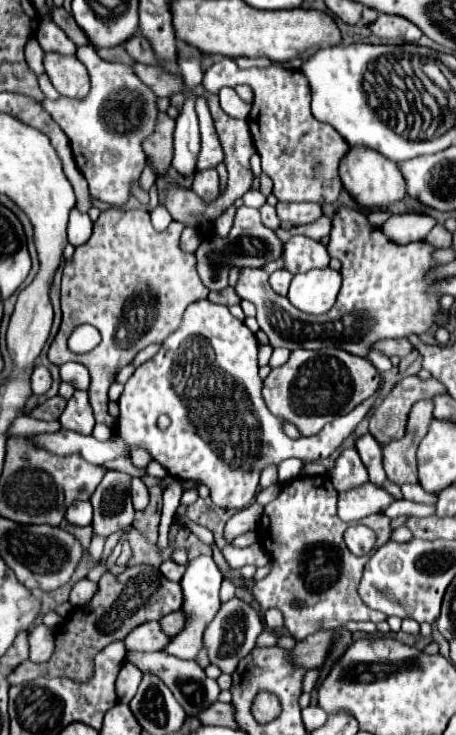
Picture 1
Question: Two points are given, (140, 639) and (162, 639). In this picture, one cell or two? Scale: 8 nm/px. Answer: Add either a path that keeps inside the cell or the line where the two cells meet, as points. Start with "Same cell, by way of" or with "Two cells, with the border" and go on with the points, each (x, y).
Same cell, by way of (151, 643)

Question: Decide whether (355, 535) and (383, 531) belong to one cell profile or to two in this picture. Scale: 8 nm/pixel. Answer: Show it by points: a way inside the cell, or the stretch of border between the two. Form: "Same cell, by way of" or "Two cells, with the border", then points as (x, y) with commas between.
Two cells, with the border (357, 524), (368, 526), (369, 528), (371, 528), (371, 530), (375, 531), (376, 542), (373, 551)

